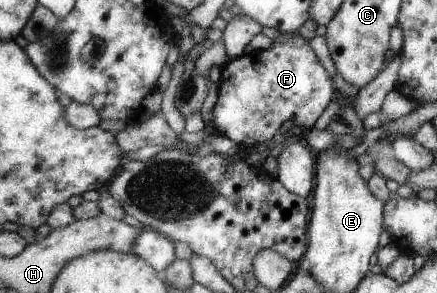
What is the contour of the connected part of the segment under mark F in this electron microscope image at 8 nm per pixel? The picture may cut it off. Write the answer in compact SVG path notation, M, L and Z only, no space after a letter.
M298 32L296 34L295 39L276 38L269 49L248 50L240 57L229 60L227 65L222 67L218 87L219 99L213 109L213 127L220 135L236 143L240 150L255 148L259 143L271 141L280 131L281 125L289 119L295 121L298 131L312 129L319 119L319 115L333 99L333 89L335 89L333 81L329 79L327 71L315 57L310 45Z

